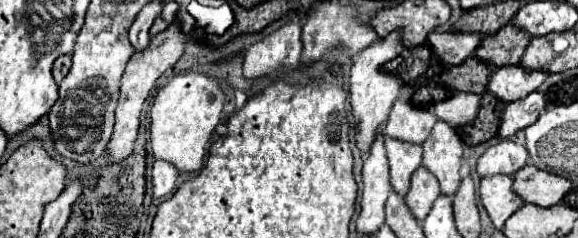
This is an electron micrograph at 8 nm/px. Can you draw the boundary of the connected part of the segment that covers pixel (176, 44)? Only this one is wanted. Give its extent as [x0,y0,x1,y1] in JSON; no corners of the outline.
[107,22,187,164]

